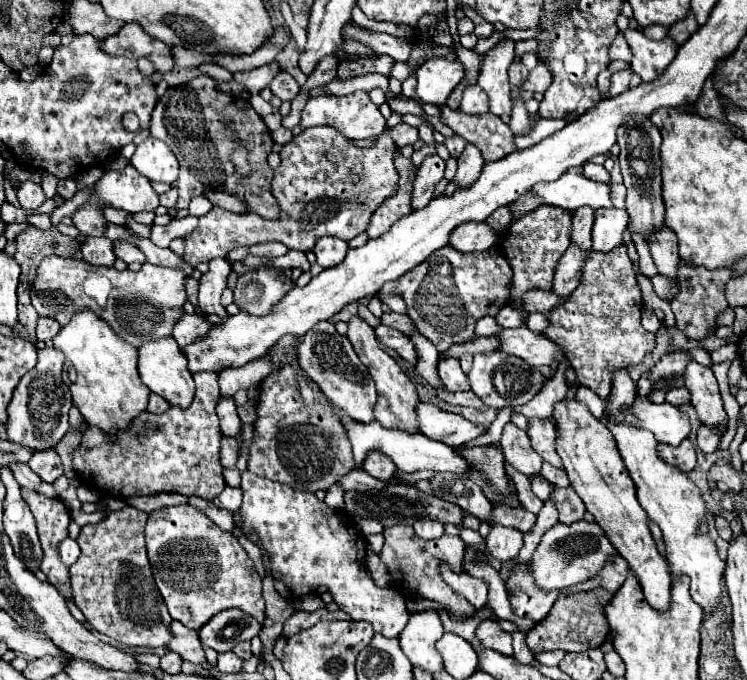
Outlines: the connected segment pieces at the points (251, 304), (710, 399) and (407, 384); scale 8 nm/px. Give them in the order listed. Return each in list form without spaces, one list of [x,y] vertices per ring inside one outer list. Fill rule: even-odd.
[[[258,267],[252,273],[246,273],[238,279],[234,291],[234,303],[250,315],[266,315],[272,305],[276,305],[292,287],[284,271],[274,267]]]
[[[692,361],[686,367],[686,389],[692,393],[692,407],[702,425],[724,433],[728,427],[728,415],[722,407],[722,397],[718,393],[718,383],[712,369]]]
[[[354,317],[348,323],[348,339],[360,357],[360,361],[368,367],[374,383],[376,383],[376,405],[374,405],[374,417],[386,427],[386,429],[406,429],[406,433],[418,433],[418,419],[414,413],[414,407],[418,407],[418,393],[408,375],[400,369],[400,365],[384,351],[380,349],[380,343],[374,337],[374,329],[360,317]]]

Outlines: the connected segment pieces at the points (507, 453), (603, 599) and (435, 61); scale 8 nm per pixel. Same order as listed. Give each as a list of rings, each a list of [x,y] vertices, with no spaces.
[[[506,423],[500,445],[502,445],[504,461],[512,465],[516,471],[524,473],[526,477],[540,473],[542,457],[532,449],[526,431],[518,429],[514,423]]]
[[[592,589],[586,593],[560,593],[556,603],[552,605],[550,613],[546,619],[536,623],[528,633],[526,633],[526,643],[528,647],[538,653],[538,651],[586,651],[586,649],[596,649],[606,641],[606,635],[610,631],[608,621],[604,617],[604,607],[610,601],[612,593],[606,593],[606,589]]]
[[[432,57],[416,71],[416,77],[416,95],[424,103],[442,105],[454,87],[464,79],[464,67],[458,59],[448,61],[444,57]]]

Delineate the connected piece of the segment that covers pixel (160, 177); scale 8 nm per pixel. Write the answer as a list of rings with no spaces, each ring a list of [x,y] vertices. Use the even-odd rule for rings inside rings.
[[[148,137],[142,145],[136,147],[130,163],[136,171],[150,181],[160,181],[172,185],[178,179],[178,161],[170,147],[164,141]]]

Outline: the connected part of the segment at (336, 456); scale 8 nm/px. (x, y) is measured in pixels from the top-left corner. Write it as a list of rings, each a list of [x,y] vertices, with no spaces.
[[[290,363],[284,365],[282,369],[270,373],[262,385],[260,385],[260,397],[256,403],[256,423],[254,423],[254,437],[252,443],[248,447],[248,471],[268,477],[272,481],[280,481],[290,485],[292,489],[298,491],[308,491],[308,493],[316,493],[318,489],[326,491],[330,485],[338,483],[342,475],[346,475],[348,471],[352,471],[354,459],[350,453],[350,441],[346,441],[346,431],[342,429],[342,423],[338,421],[338,417],[334,417],[334,411],[330,409],[330,405],[324,401],[324,397],[318,397],[318,403],[314,405],[306,405],[302,401],[300,389],[298,389],[298,377],[304,375],[308,385],[314,389],[314,393],[320,393],[318,383],[314,383],[302,369],[298,369],[298,365]]]

